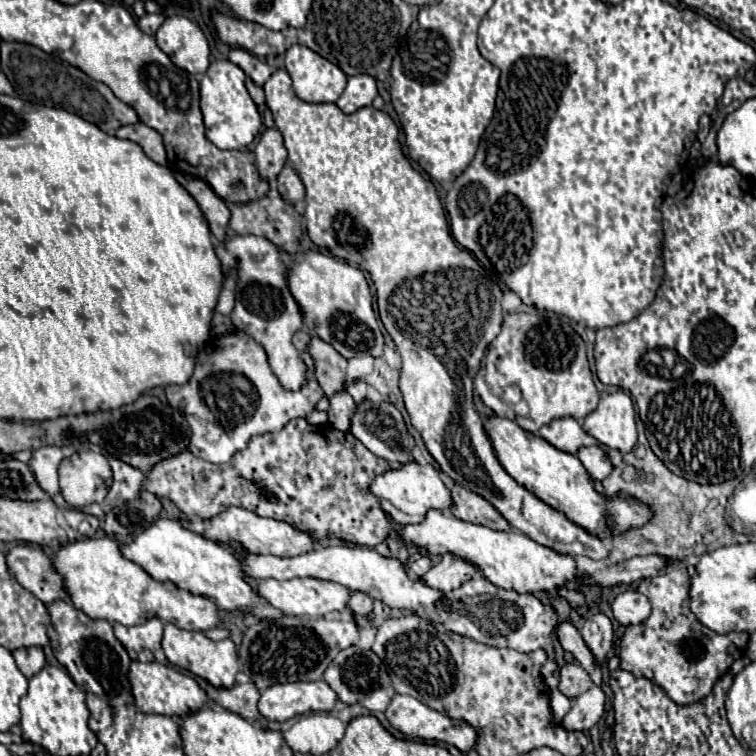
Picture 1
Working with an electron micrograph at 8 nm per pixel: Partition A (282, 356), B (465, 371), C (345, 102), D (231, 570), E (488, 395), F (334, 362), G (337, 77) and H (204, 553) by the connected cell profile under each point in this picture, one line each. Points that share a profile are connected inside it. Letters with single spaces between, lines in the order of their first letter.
A
B
C
D H
E
F
G

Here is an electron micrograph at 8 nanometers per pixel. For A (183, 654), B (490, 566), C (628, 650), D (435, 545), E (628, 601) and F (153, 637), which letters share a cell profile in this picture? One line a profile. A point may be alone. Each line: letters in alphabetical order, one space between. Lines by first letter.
A
B D
C
E
F

